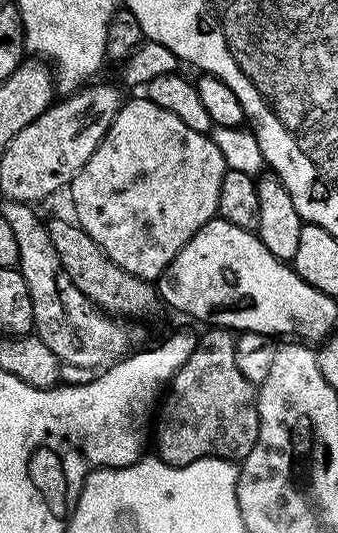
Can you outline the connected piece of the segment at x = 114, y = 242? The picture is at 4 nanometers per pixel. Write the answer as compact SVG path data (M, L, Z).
M140 98L140 100L128 99L123 107L119 109L119 113L113 118L111 129L107 131L106 136L97 146L97 150L89 158L89 162L85 162L85 166L81 166L79 173L71 179L69 193L71 192L71 208L75 211L75 216L73 215L74 223L83 228L85 234L89 234L89 238L93 238L93 242L97 242L97 246L101 246L101 250L117 266L121 266L129 274L140 276L142 280L148 282L158 281L164 270L171 265L175 255L187 244L189 238L197 230L201 230L201 226L205 226L211 220L216 219L219 204L219 186L224 171L225 165L222 154L214 145L210 135L197 130L189 130L189 126L185 126L185 122L181 122L181 118L169 114L169 110L161 110L161 106L157 106L151 100L146 98Z

